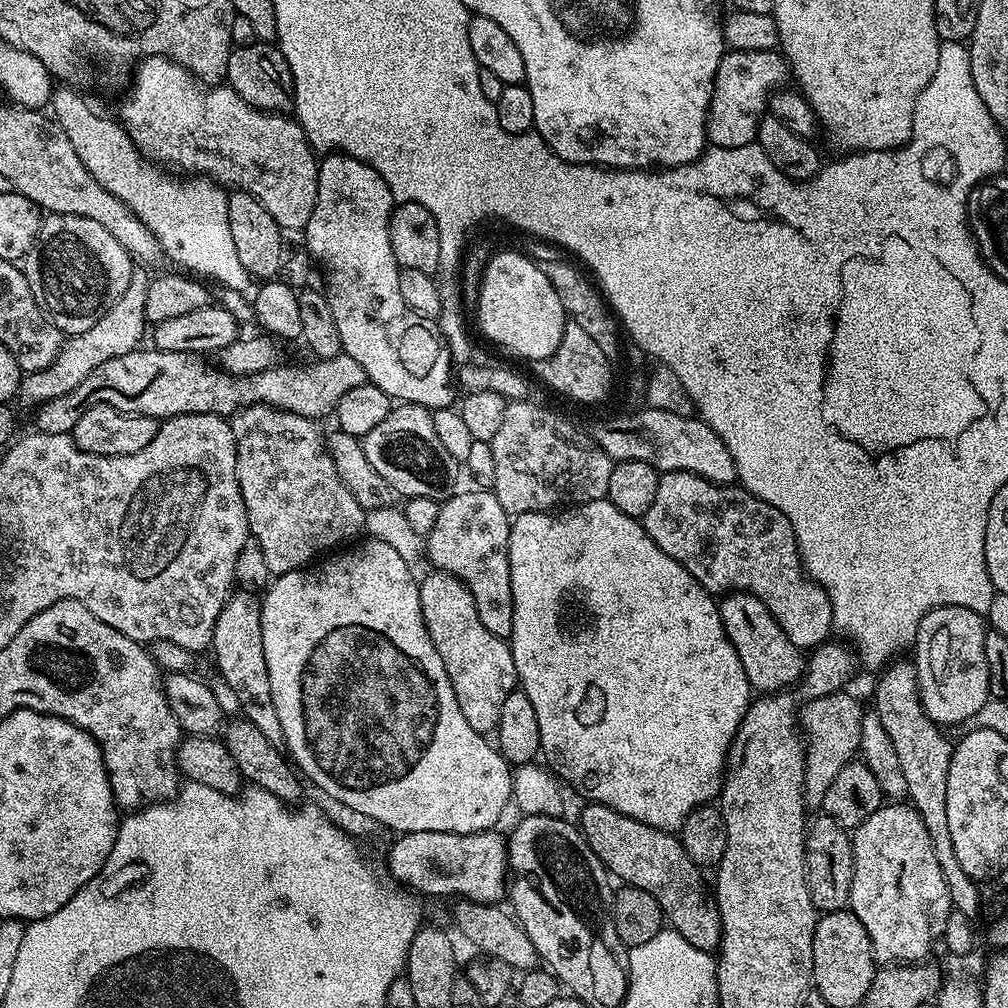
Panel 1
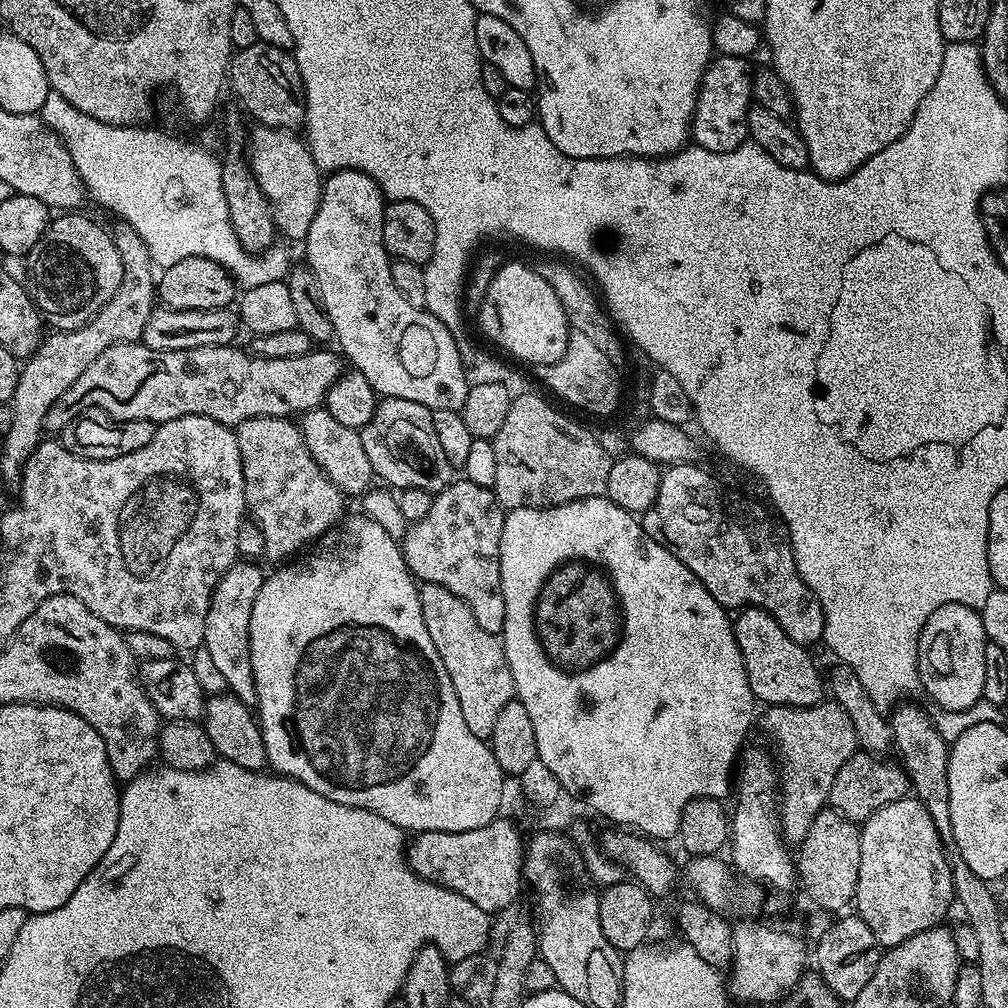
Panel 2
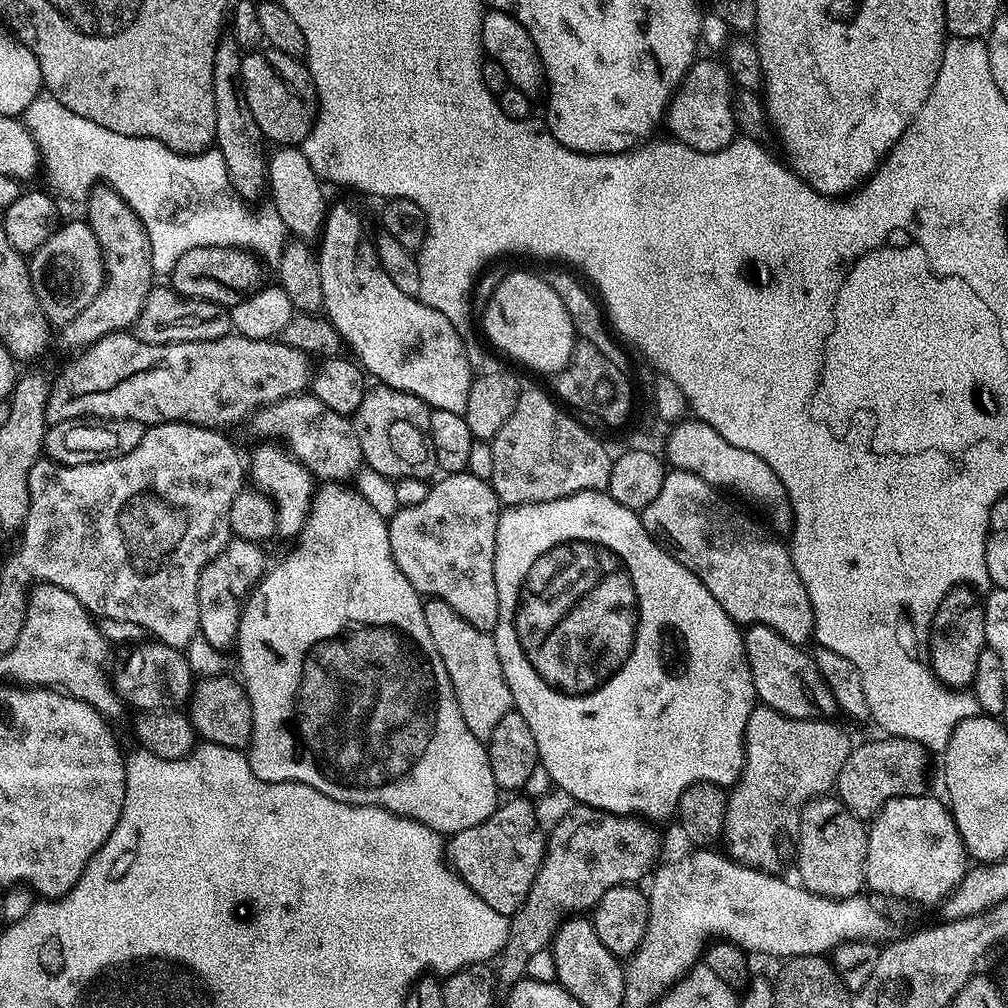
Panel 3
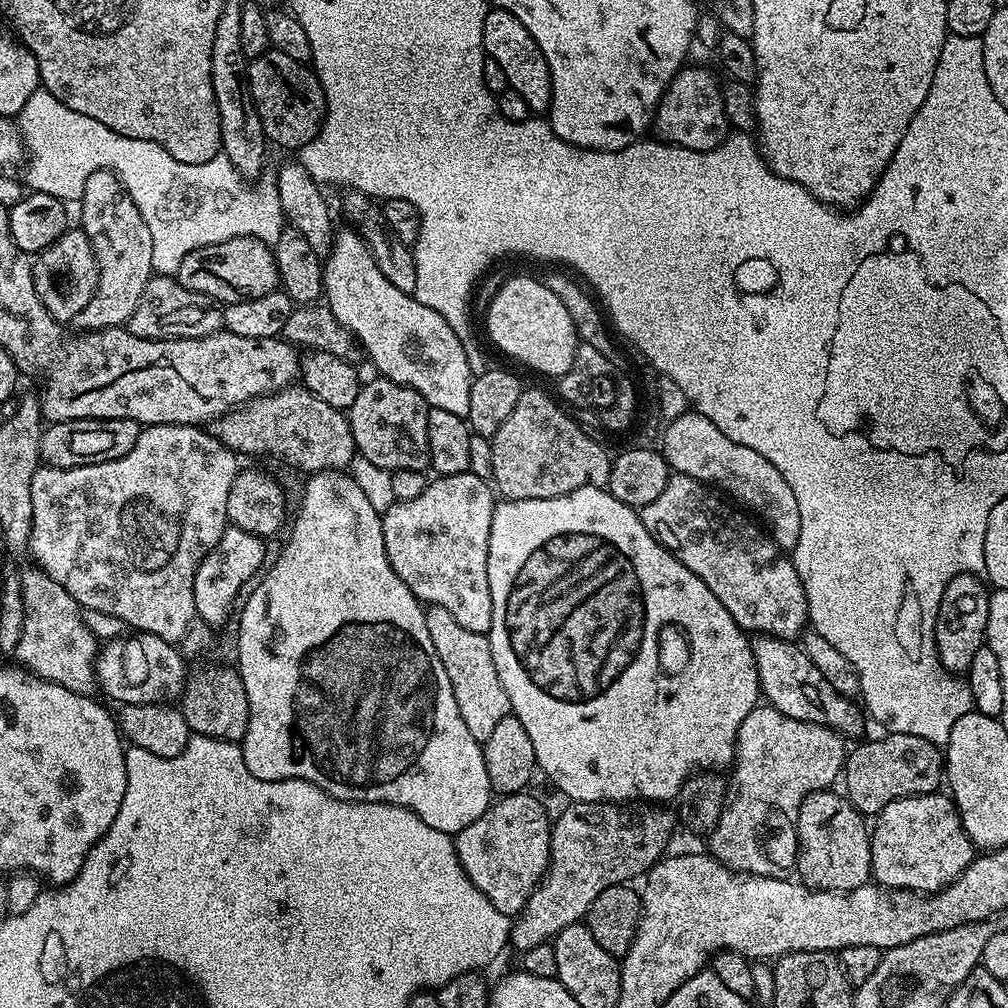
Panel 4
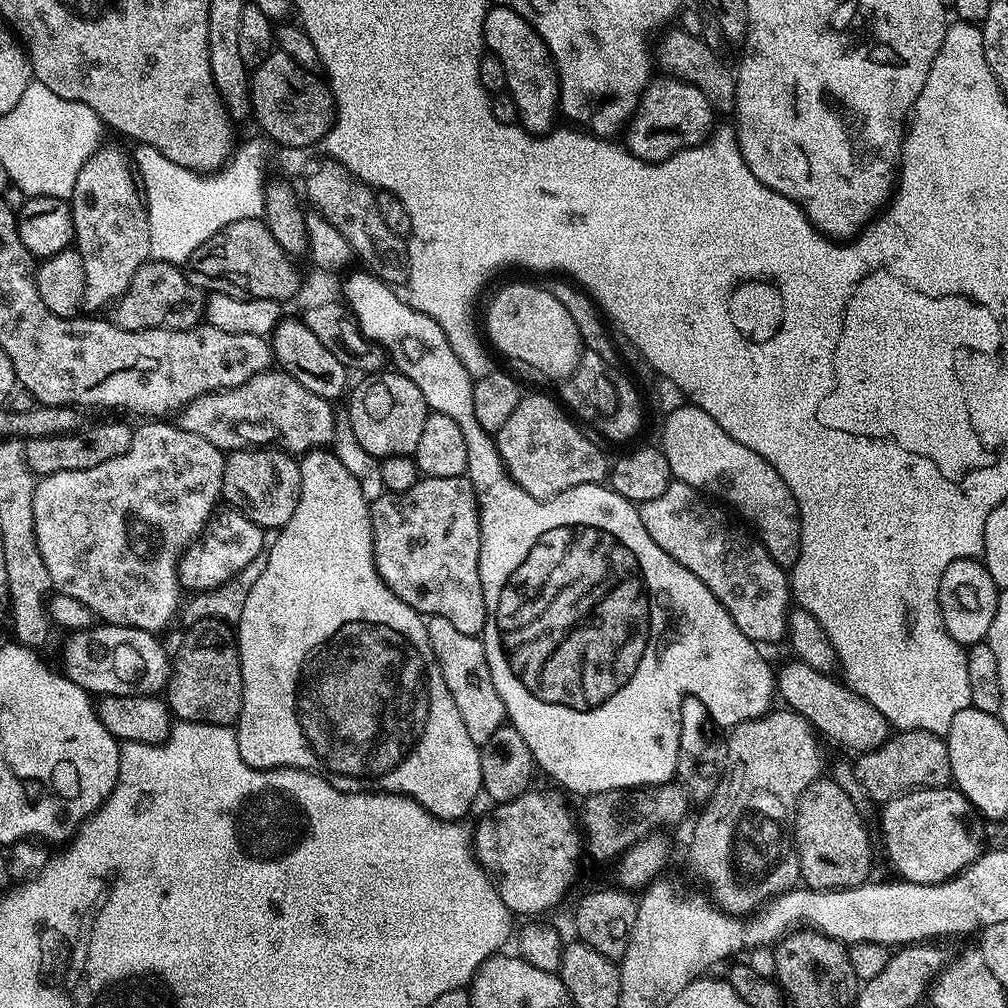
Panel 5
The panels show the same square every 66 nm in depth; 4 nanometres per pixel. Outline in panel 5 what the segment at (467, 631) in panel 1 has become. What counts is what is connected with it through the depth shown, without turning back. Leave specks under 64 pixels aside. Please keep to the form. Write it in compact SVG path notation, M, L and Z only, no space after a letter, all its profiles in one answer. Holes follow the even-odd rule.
M441 616L427 617L426 634L430 638L430 650L434 650L434 658L442 670L442 679L446 681L446 690L450 690L450 698L454 698L454 706L458 706L458 714L462 714L462 722L470 733L470 742L477 746L490 742L494 730L505 727L508 711L502 698L498 698L494 678L490 678L483 639L462 634L462 630Z

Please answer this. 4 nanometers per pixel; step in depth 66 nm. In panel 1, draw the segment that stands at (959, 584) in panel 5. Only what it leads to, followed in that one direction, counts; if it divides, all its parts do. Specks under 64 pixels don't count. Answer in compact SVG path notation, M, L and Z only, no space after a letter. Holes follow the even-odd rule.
M942 606L930 610L916 631L914 663L920 701L935 724L960 726L983 709L990 699L984 634L986 620L981 613L962 606Z

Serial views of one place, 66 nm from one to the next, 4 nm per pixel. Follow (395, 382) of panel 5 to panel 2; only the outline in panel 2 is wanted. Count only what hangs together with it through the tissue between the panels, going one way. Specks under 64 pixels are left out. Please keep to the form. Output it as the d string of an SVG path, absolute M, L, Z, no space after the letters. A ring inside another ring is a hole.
M385 396L377 403L370 422L359 429L366 458L370 458L373 473L379 479L381 476L385 485L396 490L417 488L435 494L453 483L454 469L446 462L446 454L434 434L432 414L433 409L422 406L419 400Z

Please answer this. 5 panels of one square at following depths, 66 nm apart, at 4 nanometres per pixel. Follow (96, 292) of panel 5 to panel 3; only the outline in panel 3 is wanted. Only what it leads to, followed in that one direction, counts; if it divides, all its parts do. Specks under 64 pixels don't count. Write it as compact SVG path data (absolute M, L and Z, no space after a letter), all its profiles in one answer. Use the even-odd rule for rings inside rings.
M106 186L97 187L89 195L86 207L86 222L94 230L104 252L106 279L98 298L94 298L78 318L59 329L61 342L77 350L88 349L110 334L131 329L146 302L148 291L154 287L150 238L132 207Z

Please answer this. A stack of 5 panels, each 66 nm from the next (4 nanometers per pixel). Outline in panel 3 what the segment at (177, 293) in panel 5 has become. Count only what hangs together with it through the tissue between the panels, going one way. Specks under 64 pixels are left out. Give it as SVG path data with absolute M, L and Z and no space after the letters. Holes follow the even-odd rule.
M154 286L148 291L146 302L134 325L135 336L147 344L206 342L227 336L232 331L232 313L225 305L209 300L194 300L191 296L180 296L168 286Z

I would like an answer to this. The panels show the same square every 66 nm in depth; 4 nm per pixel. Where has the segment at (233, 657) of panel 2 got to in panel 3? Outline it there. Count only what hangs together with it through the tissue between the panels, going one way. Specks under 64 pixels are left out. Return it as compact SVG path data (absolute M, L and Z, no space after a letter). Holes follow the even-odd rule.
M231 539L220 555L210 561L202 570L198 582L198 606L200 607L199 635L212 648L231 649L236 642L240 615L244 612L244 601L252 589L260 583L265 574L265 549L245 540Z

